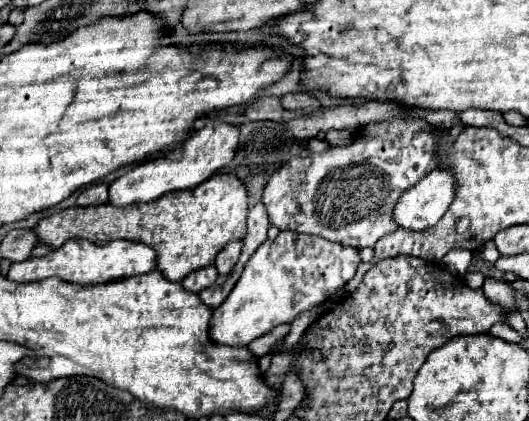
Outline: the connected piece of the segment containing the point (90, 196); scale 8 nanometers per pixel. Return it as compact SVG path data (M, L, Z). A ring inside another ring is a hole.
M94 183L86 189L82 189L82 193L76 199L76 205L88 207L88 205L100 205L106 201L108 201L108 185L106 183Z

